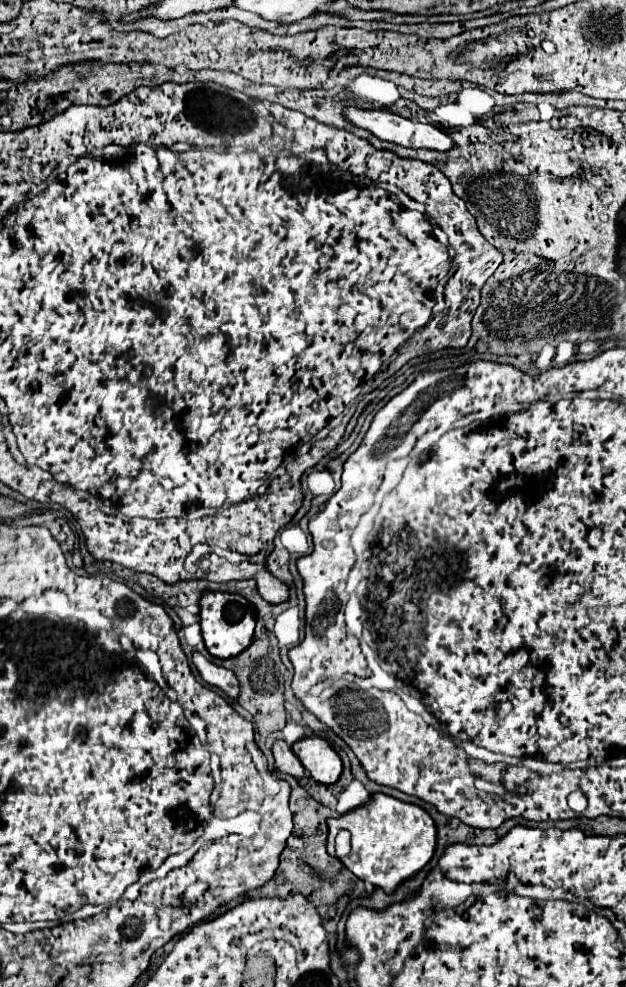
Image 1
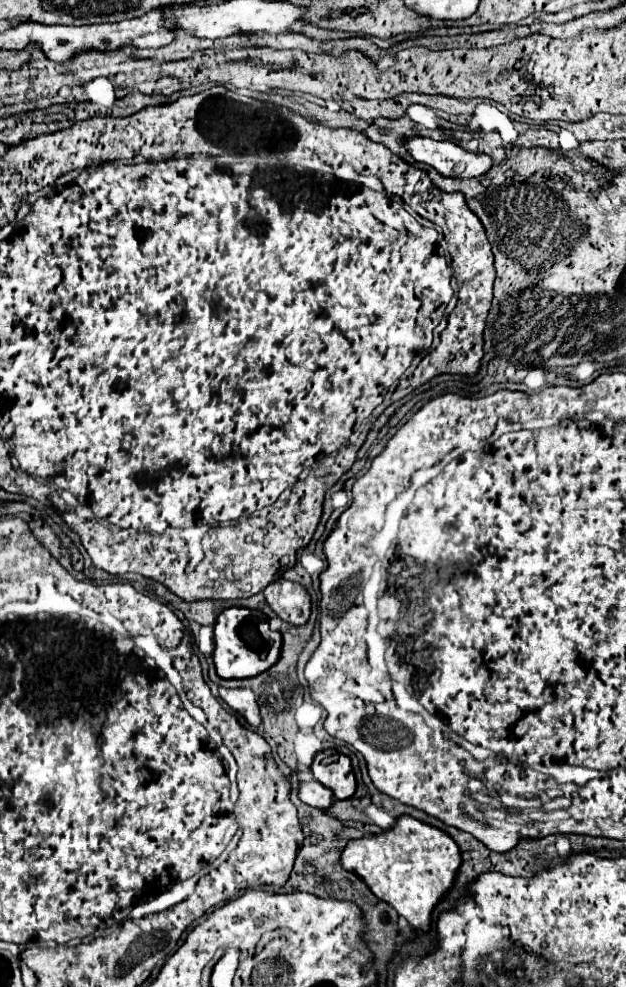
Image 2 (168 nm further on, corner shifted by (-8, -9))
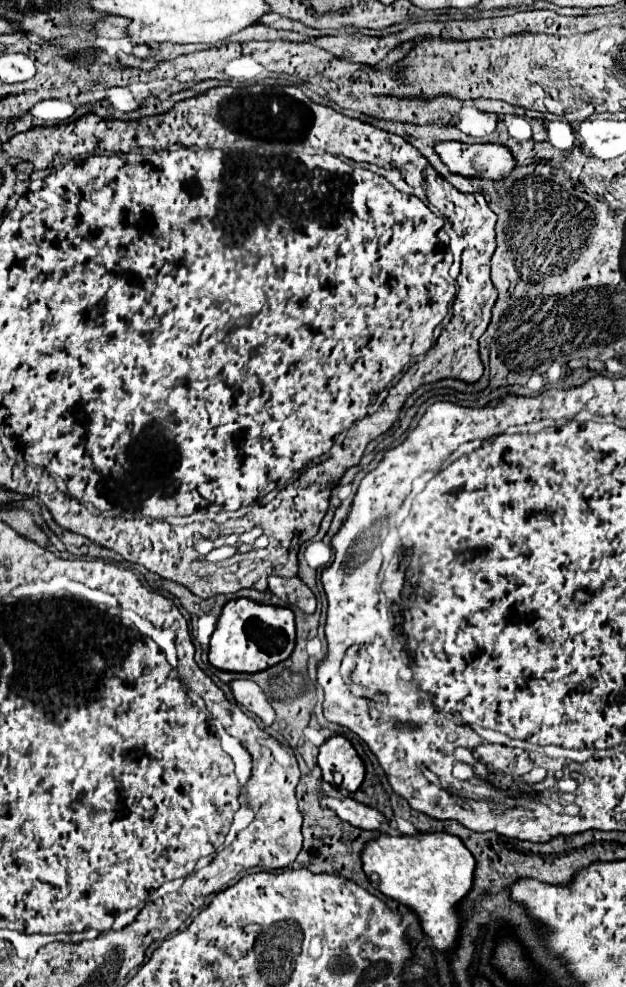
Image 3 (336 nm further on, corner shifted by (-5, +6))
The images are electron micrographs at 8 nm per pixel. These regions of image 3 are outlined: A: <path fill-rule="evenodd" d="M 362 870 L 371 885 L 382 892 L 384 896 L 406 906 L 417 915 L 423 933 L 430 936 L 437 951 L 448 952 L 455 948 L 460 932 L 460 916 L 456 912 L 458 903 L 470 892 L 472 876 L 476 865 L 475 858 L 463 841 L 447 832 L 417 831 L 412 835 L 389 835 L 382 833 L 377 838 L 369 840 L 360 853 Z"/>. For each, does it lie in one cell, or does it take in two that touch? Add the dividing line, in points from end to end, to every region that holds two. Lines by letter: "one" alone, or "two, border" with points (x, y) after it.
A: one

